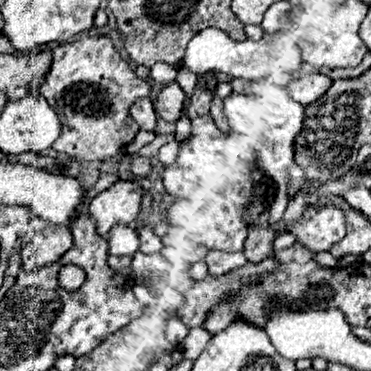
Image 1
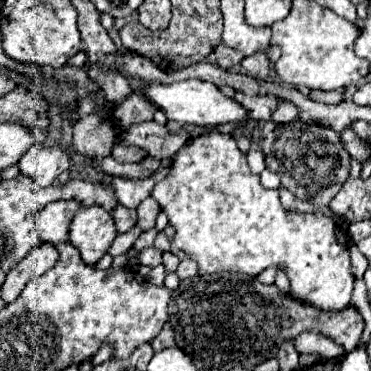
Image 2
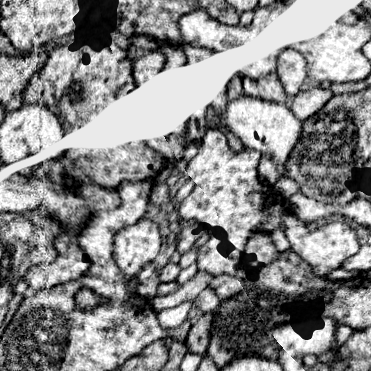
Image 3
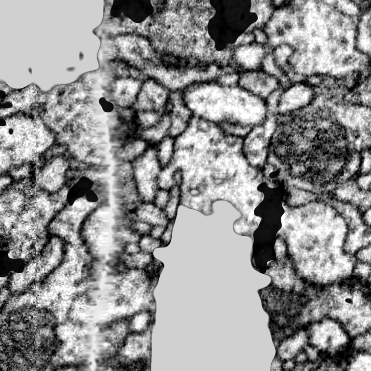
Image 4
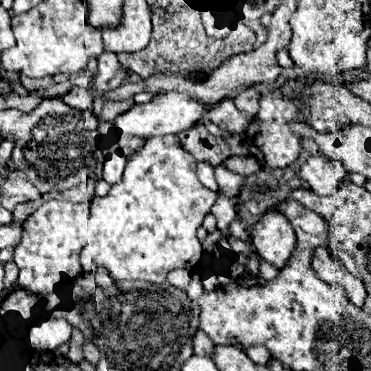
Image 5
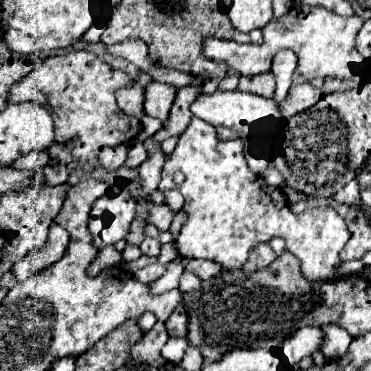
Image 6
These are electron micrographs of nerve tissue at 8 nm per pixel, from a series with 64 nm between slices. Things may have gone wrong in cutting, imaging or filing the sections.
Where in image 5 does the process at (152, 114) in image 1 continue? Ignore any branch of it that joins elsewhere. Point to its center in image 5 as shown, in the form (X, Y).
(248, 101)

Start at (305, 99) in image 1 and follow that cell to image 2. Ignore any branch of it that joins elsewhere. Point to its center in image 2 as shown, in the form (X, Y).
(284, 113)

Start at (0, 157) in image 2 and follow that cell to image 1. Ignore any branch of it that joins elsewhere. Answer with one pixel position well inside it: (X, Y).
(29, 125)

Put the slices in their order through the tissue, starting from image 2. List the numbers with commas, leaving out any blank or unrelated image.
2, 5, 4, 6, 3, 1

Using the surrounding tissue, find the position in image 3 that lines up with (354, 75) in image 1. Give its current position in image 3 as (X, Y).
(358, 86)

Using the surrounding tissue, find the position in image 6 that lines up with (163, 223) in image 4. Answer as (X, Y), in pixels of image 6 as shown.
(163, 229)

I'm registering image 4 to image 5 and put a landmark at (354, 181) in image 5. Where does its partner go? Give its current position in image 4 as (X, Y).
(16, 177)

